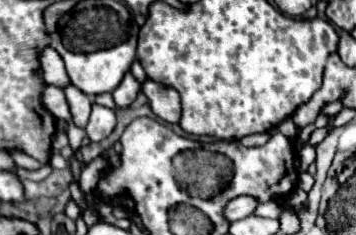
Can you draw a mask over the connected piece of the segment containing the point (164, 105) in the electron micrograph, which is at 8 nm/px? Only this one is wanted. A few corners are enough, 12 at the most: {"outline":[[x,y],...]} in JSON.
{"outline":[[151,79],[141,85],[153,113],[177,123],[179,93]]}

